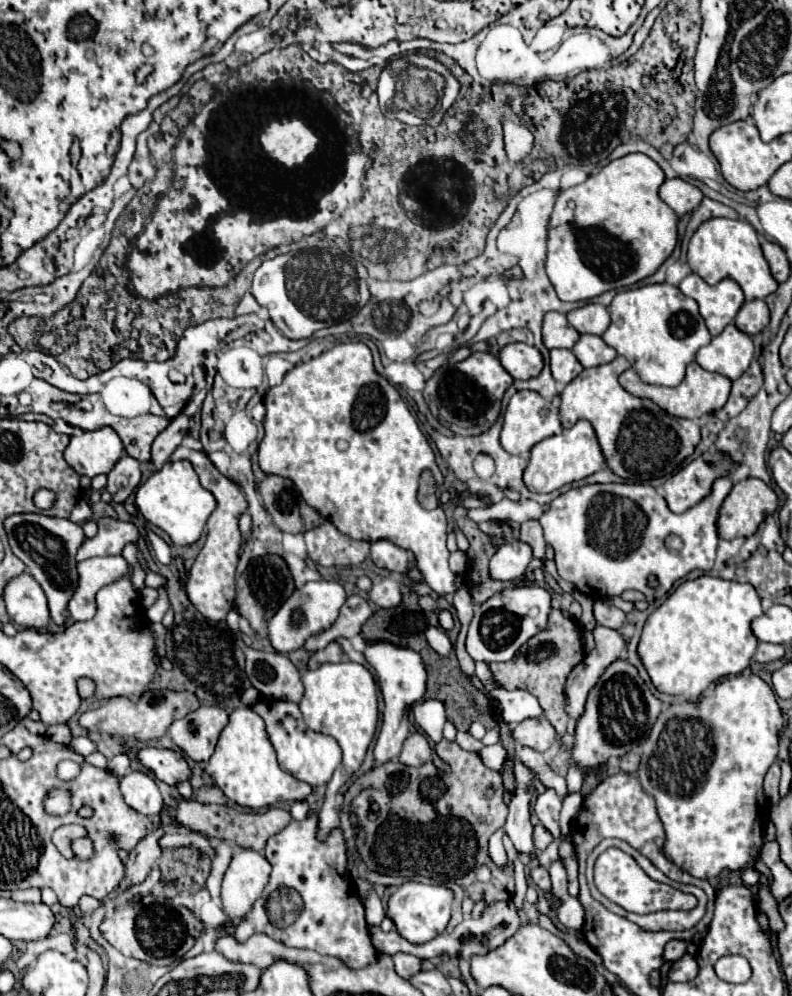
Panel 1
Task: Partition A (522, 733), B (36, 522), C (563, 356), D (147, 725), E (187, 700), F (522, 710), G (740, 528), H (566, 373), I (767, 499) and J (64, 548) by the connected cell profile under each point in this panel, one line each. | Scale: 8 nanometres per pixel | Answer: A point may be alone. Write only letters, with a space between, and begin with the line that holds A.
A
B J
C H
D E
F
G I

